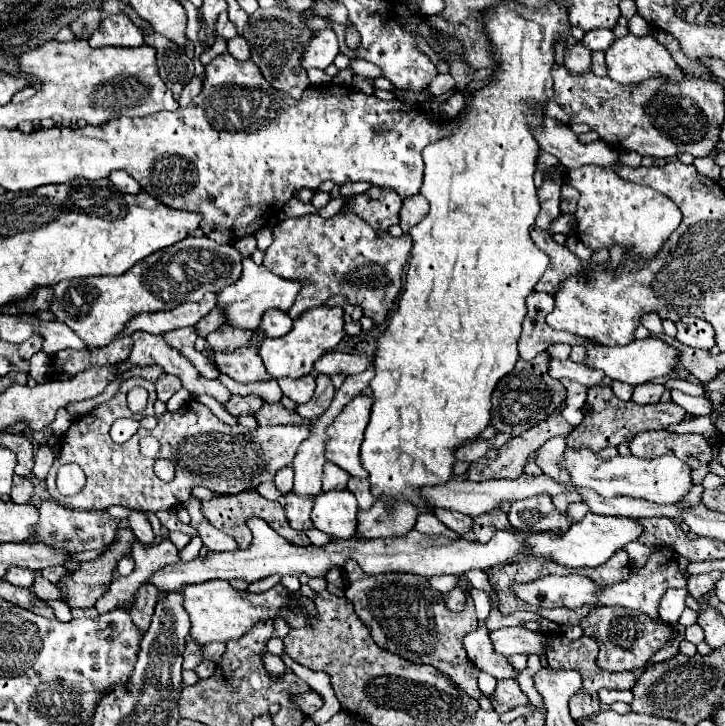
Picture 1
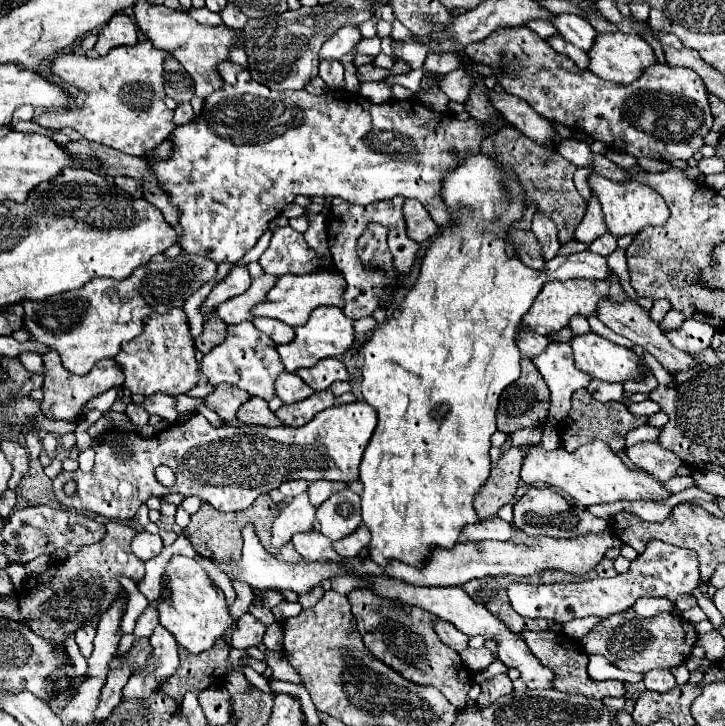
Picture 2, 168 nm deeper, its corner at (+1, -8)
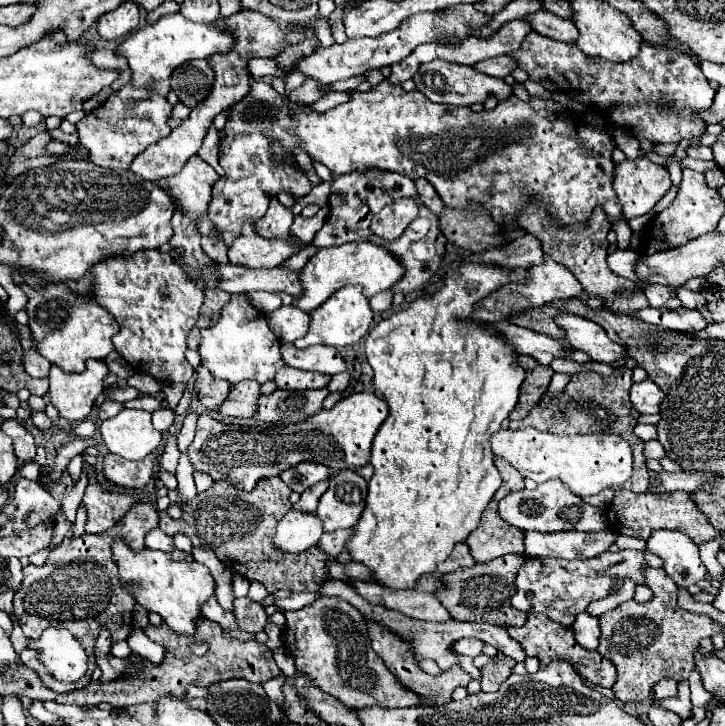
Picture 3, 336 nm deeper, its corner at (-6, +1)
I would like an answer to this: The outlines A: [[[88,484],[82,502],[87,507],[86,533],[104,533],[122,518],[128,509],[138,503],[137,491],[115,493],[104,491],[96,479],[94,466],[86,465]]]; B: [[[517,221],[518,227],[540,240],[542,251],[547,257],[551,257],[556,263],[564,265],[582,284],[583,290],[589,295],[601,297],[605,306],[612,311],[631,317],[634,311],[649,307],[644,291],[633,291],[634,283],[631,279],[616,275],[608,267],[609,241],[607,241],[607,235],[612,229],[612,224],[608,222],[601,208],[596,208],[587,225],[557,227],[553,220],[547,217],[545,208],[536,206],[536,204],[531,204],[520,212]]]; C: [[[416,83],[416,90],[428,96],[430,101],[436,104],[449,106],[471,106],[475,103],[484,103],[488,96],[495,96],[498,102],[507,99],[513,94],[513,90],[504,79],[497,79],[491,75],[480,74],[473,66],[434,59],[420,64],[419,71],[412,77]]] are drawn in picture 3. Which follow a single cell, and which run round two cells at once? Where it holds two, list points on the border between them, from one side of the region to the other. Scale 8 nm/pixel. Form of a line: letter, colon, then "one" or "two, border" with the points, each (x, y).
A: one
B: one
C: one

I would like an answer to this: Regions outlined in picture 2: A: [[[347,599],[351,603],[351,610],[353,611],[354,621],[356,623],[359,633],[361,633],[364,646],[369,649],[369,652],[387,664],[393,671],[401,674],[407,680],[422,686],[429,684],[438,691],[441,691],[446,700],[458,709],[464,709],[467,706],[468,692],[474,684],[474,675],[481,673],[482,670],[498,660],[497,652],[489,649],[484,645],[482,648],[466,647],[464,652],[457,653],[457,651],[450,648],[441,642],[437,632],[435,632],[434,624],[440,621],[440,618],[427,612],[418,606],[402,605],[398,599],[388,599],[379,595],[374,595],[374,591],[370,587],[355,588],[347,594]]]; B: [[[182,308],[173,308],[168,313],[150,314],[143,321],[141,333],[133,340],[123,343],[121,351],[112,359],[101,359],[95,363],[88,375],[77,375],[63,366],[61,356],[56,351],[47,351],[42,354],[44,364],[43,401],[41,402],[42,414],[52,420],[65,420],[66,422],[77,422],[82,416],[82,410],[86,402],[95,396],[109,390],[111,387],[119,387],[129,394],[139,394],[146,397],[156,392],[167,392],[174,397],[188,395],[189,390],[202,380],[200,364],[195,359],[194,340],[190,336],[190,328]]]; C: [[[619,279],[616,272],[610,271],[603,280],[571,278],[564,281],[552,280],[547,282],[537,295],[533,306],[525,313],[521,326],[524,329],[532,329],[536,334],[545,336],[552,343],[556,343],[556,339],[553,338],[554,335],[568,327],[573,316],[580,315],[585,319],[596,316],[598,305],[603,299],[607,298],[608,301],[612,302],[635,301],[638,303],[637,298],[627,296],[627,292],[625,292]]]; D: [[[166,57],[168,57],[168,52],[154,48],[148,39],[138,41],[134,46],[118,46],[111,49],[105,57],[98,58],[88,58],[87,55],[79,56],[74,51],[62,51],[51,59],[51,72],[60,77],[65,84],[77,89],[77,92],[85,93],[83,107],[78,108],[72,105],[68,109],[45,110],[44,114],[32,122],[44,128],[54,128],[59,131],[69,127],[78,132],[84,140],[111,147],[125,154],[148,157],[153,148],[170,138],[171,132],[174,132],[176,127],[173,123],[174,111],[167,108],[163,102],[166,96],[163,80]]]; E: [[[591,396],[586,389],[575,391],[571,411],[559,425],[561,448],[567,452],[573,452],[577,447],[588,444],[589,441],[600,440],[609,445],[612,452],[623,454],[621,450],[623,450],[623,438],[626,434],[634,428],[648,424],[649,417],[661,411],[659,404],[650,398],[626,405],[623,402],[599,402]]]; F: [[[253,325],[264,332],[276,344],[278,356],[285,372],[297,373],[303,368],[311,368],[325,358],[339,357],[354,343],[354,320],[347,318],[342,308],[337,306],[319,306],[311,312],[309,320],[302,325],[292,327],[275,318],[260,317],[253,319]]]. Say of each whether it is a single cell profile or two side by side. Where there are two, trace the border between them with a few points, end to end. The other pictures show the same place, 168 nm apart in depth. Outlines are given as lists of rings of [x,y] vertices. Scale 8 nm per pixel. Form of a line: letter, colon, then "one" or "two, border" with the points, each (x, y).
A: two, border (460, 653), (460, 660), (475, 673)
B: two, border (112, 358), (123, 373), (120, 387)
C: one
D: one
E: two, border (627, 405), (626, 407), (634, 415), (643, 414), (648, 417)
F: two, border (294, 327), (292, 339), (286, 343), (276, 345)

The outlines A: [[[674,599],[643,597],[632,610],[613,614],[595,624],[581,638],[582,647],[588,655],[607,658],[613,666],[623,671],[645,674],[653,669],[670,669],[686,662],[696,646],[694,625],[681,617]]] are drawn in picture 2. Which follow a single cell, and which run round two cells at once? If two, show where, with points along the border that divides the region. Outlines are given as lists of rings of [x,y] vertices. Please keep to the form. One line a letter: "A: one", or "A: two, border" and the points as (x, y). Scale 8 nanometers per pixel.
A: two, border (631, 610), (644, 617), (650, 617), (661, 612), (679, 615)

